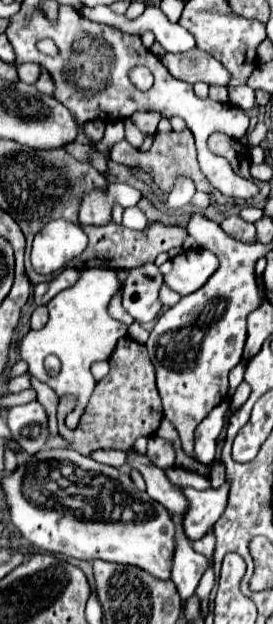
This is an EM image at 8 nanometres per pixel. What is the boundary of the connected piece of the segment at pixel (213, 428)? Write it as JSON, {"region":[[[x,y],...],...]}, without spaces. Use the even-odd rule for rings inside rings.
{"region":[[[222,401],[218,407],[214,407],[204,421],[196,427],[196,441],[194,441],[194,459],[202,465],[210,465],[214,461],[214,449],[216,449],[216,437],[220,435],[224,427],[228,405]]]}

